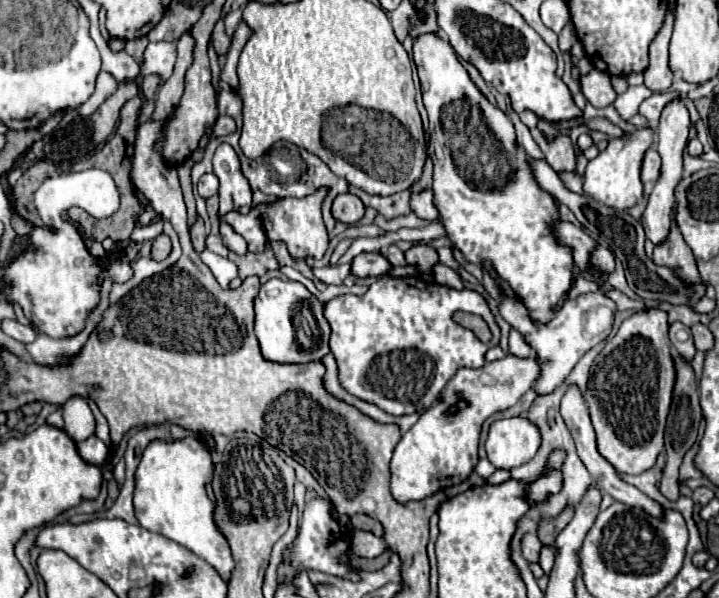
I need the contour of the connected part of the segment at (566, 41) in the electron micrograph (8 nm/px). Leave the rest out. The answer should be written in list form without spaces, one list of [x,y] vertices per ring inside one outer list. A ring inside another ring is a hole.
[[[572,20],[564,26],[564,30],[560,32],[560,50],[568,52],[572,48],[572,44],[576,42],[576,34],[574,34],[574,24]]]

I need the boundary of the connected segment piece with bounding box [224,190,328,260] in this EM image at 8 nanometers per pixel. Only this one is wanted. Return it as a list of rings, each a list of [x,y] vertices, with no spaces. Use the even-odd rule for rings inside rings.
[[[318,190],[316,194],[310,194],[300,200],[298,198],[282,198],[274,204],[252,208],[250,214],[246,214],[246,216],[236,214],[236,212],[226,214],[224,220],[248,242],[250,252],[262,252],[266,246],[266,240],[270,240],[270,242],[284,240],[294,258],[320,260],[328,248],[328,232],[326,232],[322,212],[320,212],[324,196],[326,196],[326,190]],[[262,224],[266,226],[266,232],[262,230]]]

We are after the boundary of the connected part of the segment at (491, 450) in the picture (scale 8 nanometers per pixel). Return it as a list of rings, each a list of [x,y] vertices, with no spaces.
[[[526,418],[498,420],[490,426],[486,452],[496,468],[516,468],[526,464],[540,446],[540,432]]]

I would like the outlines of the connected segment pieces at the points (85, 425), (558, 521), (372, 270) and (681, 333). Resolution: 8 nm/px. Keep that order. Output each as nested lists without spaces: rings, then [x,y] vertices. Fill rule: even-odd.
[[[74,396],[64,404],[64,422],[64,432],[70,434],[74,442],[82,442],[95,434],[95,418],[80,396]]]
[[[566,506],[566,510],[562,510],[562,514],[558,518],[546,518],[540,522],[538,526],[538,538],[542,544],[554,544],[556,536],[560,534],[560,530],[572,520],[574,516],[574,508]]]
[[[362,252],[352,260],[352,274],[358,278],[386,276],[390,274],[390,270],[392,270],[392,264],[382,254],[376,254],[376,252]]]
[[[674,322],[674,324],[670,326],[670,342],[672,342],[672,346],[678,350],[678,354],[680,354],[684,360],[692,360],[696,348],[694,348],[694,340],[692,340],[690,328],[686,328],[686,326],[680,324],[680,322]]]

